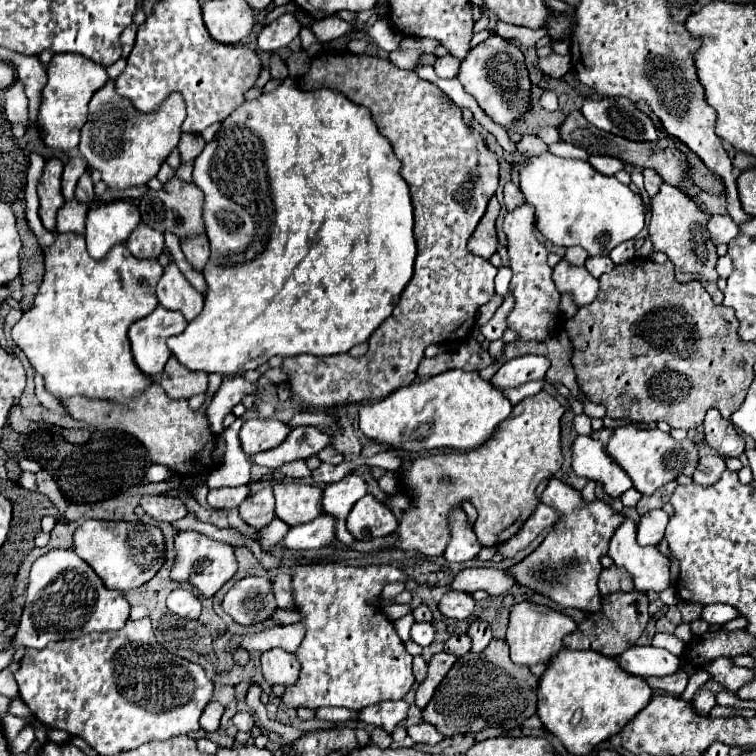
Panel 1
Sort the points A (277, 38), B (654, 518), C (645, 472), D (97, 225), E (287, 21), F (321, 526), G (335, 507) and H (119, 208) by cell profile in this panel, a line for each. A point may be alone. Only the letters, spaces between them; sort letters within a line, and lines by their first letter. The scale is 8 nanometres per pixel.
A E
B
C
D H
F
G

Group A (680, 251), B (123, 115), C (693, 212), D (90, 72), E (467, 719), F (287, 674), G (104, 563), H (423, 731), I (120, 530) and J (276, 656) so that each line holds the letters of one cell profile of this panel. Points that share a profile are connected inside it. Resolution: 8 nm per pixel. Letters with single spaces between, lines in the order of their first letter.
A C
B
D
E
F J
G I
H

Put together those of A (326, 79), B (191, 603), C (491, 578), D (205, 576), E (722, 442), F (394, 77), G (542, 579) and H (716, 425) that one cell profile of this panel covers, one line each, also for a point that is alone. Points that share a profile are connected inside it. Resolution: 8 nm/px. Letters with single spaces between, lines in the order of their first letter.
A F
B
C
D
E H
G

